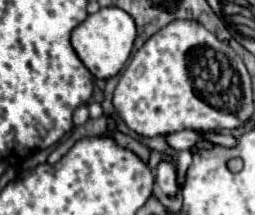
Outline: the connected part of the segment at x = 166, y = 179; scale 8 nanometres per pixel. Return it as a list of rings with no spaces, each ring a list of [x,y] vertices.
[[[160,163],[156,169],[156,187],[166,197],[176,197],[176,173],[170,163]]]

